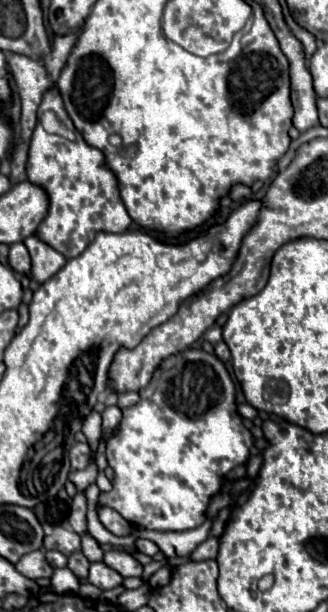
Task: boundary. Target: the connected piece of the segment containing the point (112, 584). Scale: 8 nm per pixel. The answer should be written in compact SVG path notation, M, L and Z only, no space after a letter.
M94 562L90 564L90 576L88 582L98 586L100 590L110 590L122 584L122 576L118 572L112 572L112 568L108 568L104 562Z

